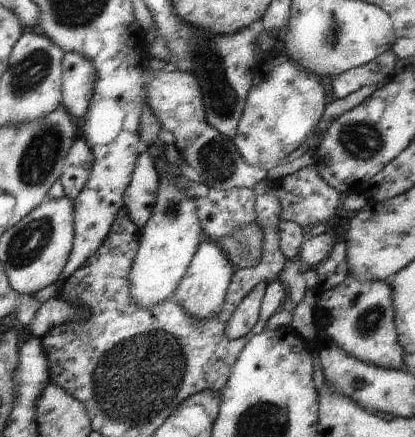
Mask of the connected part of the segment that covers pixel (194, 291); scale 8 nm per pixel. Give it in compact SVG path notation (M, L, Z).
M204 237L197 247L185 276L179 281L179 286L175 289L174 301L192 317L199 320L211 319L222 311L235 269L234 261L227 258L215 240Z

